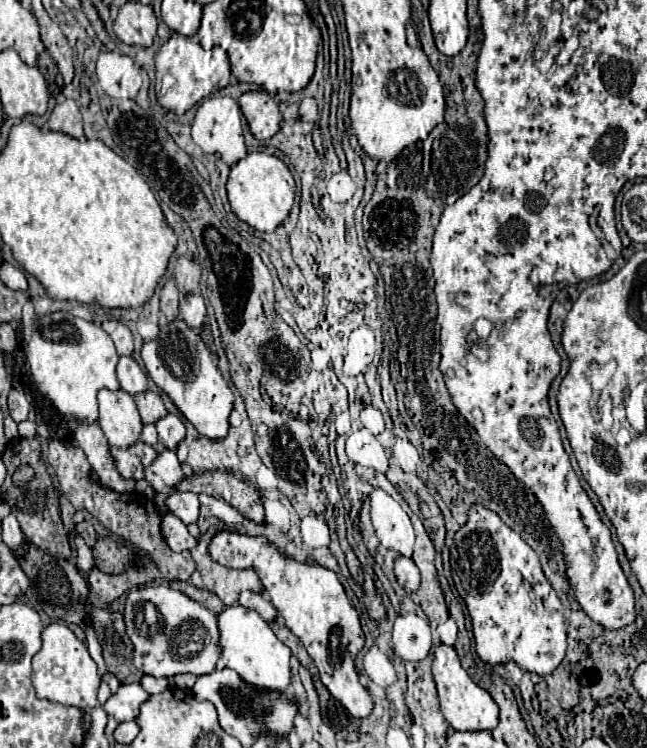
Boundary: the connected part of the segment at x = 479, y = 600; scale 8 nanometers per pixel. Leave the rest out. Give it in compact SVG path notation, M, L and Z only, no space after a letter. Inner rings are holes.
M473 505L469 511L469 521L455 533L455 545L451 549L451 573L457 587L457 593L463 597L475 635L475 647L479 659L489 665L505 665L509 661L517 663L527 673L537 673L547 677L557 669L567 651L567 635L563 623L561 601L553 591L551 583L545 579L543 569L539 565L537 553L507 527L497 513L485 509L483 505Z

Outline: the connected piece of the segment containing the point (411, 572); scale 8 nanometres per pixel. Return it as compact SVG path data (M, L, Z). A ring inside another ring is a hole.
M397 557L395 561L395 577L399 581L399 585L413 593L417 587L419 587L419 569L417 565L413 563L413 559L407 559L407 557Z

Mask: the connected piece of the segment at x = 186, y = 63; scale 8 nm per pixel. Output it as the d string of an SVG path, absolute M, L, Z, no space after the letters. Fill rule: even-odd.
M173 33L171 39L161 45L155 57L155 67L157 67L157 85L155 85L157 99L165 109L171 109L179 115L185 113L203 97L207 97L209 93L229 85L231 81L231 71L225 51L221 49L215 49L215 53L205 51L199 45L199 41L179 33Z

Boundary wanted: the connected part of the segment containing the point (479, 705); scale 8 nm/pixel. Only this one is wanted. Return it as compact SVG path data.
M439 645L435 649L435 661L433 661L433 679L437 683L437 693L439 693L439 703L441 703L441 713L443 717L449 721L449 725L455 731L491 731L497 727L497 715L499 715L499 707L497 703L491 699L491 695L477 687L471 677L467 675L467 671L461 667L459 657L455 653L453 647L447 645Z

